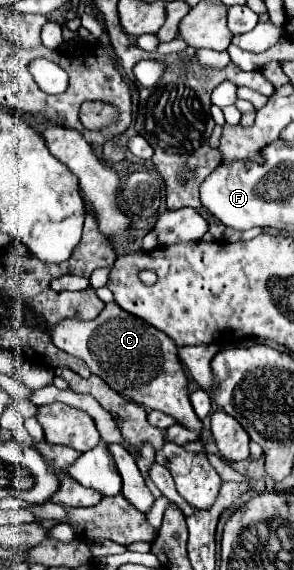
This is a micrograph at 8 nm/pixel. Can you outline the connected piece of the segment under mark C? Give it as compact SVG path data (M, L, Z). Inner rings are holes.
M108 303L94 321L64 319L52 329L54 345L78 359L84 359L88 369L102 377L122 397L172 415L180 425L202 431L202 421L192 409L188 377L178 357L178 349L170 337L146 321L122 311L116 303Z

